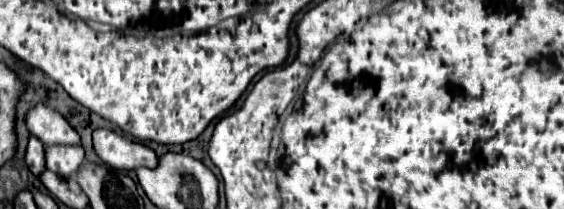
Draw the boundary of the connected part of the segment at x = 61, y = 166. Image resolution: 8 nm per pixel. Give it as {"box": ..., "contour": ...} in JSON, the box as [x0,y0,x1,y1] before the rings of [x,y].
{"box":[46,144,84,178],"contour":[[[56,144],[56,146],[46,146],[46,168],[68,178],[76,176],[78,166],[84,164],[84,148],[82,144]]]}

